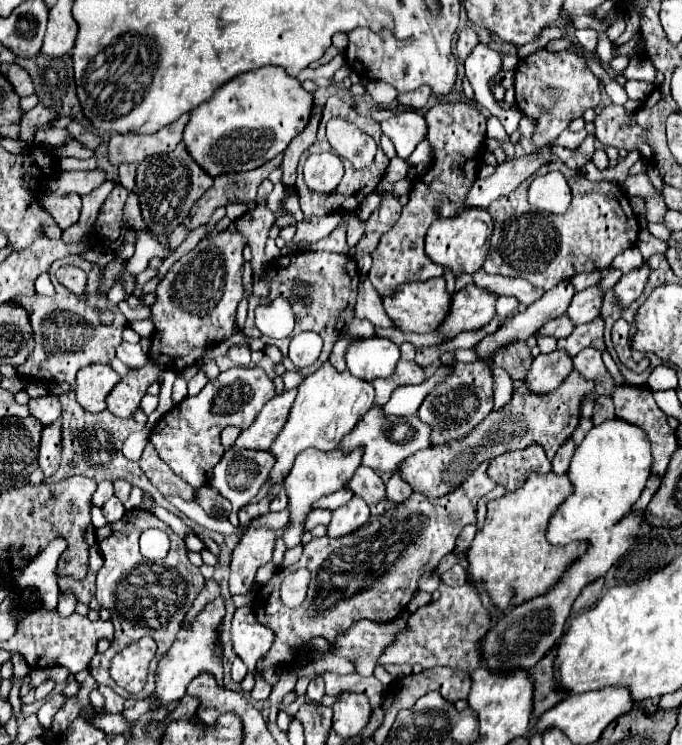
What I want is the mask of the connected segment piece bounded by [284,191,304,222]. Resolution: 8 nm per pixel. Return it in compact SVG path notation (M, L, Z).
M296 191L285 196L284 207L293 215L296 221L304 220L303 212L300 209L299 196Z

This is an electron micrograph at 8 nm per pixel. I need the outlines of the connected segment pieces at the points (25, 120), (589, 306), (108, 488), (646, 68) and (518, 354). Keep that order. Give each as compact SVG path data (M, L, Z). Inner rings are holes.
M36 105L32 111L22 115L22 121L20 121L20 139L32 139L34 131L40 125L48 123L48 119L54 119L54 117L56 117L54 109L44 109L44 105Z
M598 287L584 289L574 295L574 301L570 303L570 309L566 311L566 315L574 321L574 325L590 323L592 319L596 319L600 315L602 299L604 299L602 289L598 289Z
M102 481L102 485L98 485L98 489L96 489L96 493L94 493L94 497L92 497L92 503L96 505L96 507L102 507L104 505L104 501L106 499L110 499L114 495L114 489L112 489L112 483L110 481Z
M630 59L630 63L628 63L628 67L624 69L624 73L622 73L626 79L636 79L636 81L646 81L646 83L652 83L654 81L654 77L656 77L656 71L654 71L654 67L652 67L652 63L650 61L646 61L646 59Z
M514 341L494 353L494 363L502 365L512 379L522 379L532 363L530 349L522 341Z

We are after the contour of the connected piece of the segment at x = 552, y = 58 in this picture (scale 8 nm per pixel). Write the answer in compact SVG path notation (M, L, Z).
M540 49L518 63L514 75L514 89L518 109L524 115L532 117L538 125L534 133L534 143L540 147L554 141L570 125L570 121L582 117L586 109L598 107L602 91L600 81L592 75L582 57L570 51L552 53L548 49Z

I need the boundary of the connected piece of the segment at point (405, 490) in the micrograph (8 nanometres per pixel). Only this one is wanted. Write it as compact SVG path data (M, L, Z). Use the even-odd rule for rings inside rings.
M392 475L392 479L386 483L386 499L392 503L402 503L410 493L410 485L402 483L398 475Z

